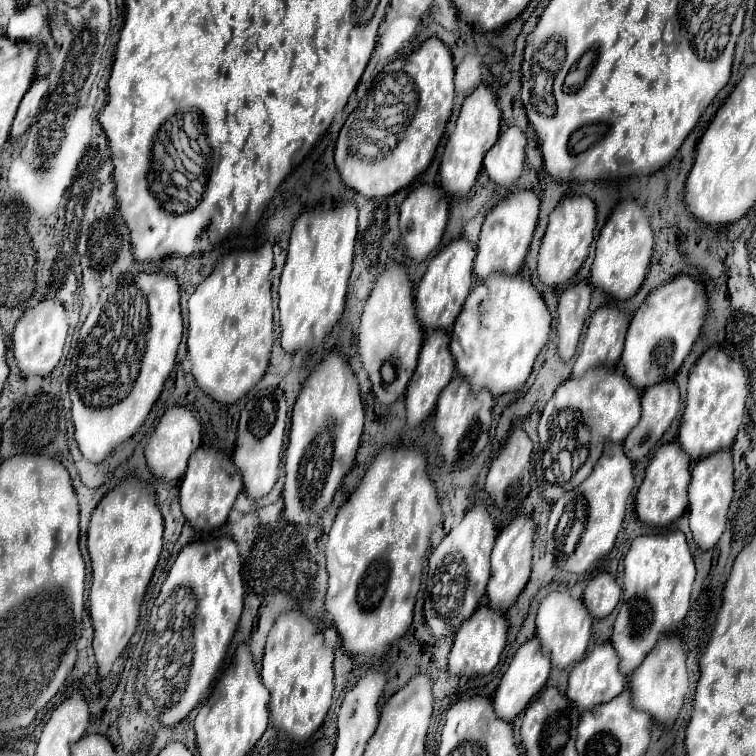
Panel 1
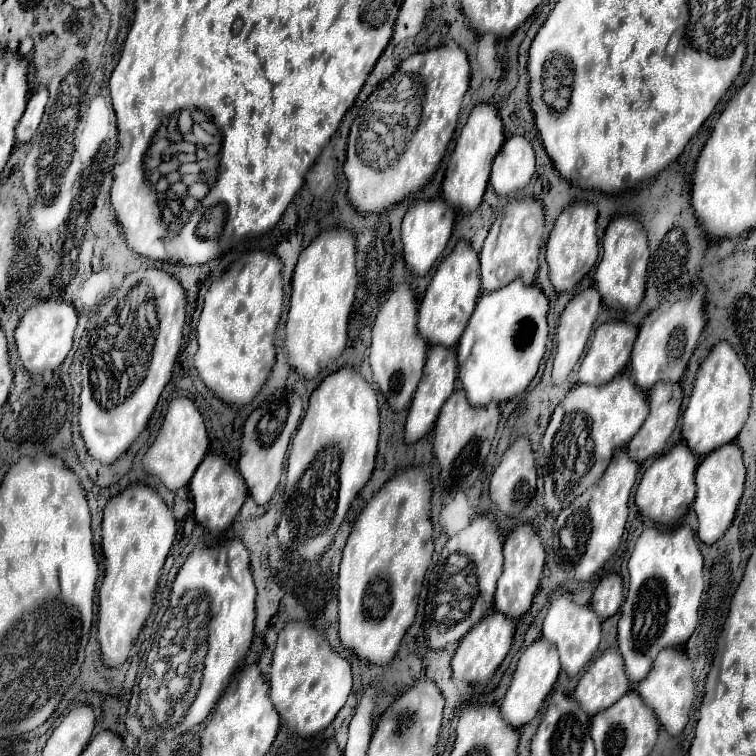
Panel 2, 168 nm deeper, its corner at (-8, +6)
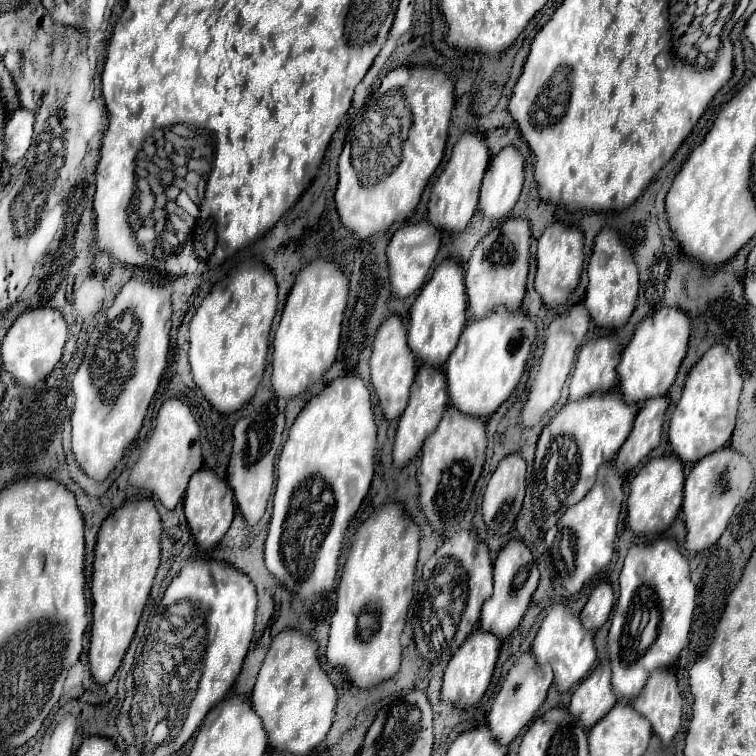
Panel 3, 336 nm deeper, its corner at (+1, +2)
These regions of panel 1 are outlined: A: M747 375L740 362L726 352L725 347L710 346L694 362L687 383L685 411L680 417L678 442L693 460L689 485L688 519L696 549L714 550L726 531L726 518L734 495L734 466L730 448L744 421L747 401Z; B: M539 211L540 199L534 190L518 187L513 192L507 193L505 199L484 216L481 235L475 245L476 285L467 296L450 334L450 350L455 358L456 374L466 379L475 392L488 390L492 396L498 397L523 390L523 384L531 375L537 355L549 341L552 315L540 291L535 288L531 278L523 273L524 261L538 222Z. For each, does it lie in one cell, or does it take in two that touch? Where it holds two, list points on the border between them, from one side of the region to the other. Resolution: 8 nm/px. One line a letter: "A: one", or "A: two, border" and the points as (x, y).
A: two, border (729, 449), (722, 448), (694, 461)
B: two, border (522, 271), (506, 274), (496, 270), (476, 280)

